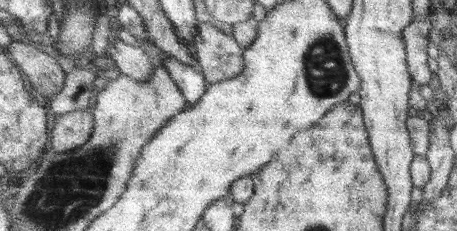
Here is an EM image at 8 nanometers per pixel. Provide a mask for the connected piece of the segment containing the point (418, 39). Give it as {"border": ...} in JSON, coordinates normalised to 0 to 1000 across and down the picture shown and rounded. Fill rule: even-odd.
{"border":[[[939,78],[906,82],[902,104],[884,130],[888,212],[893,216],[893,294],[904,346],[930,364],[943,346],[943,312],[934,294],[934,139],[939,139]]]}

